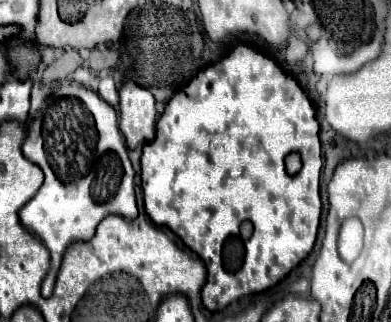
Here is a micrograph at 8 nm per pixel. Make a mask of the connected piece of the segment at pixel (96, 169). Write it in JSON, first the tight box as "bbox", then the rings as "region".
{"bbox":[19,82,139,298],"region":[[[77,82],[59,86],[57,94],[47,102],[47,108],[37,110],[27,128],[23,154],[45,172],[43,186],[21,208],[19,218],[51,252],[51,268],[41,284],[41,294],[49,298],[63,252],[75,240],[89,240],[107,214],[137,218],[139,210],[133,184],[135,170],[129,160],[125,138],[119,130],[115,108],[95,90]]]}

